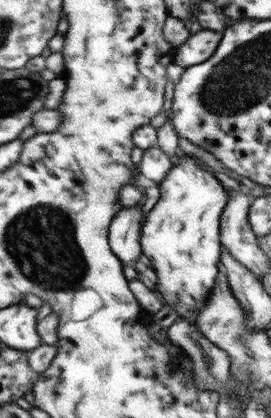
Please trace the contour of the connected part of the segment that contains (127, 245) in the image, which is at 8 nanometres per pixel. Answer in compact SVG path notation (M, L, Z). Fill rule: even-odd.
M142 207L125 208L111 224L111 245L127 265L134 265L144 254L142 230L145 213Z

